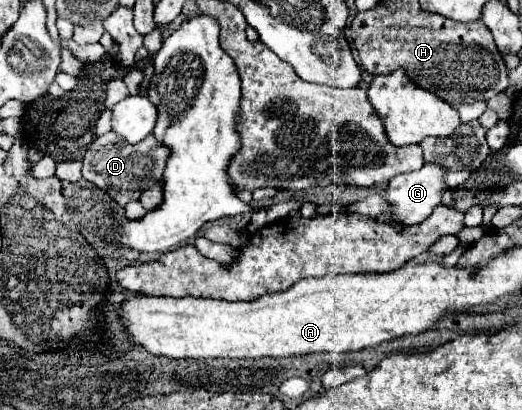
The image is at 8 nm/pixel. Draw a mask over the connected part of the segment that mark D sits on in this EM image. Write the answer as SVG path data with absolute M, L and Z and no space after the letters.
M105 133L97 137L83 157L83 179L95 183L99 189L107 191L119 205L127 205L129 201L139 201L141 193L151 189L155 181L163 187L163 171L169 159L169 149L159 143L153 133L147 135L143 141L131 145L117 133Z

